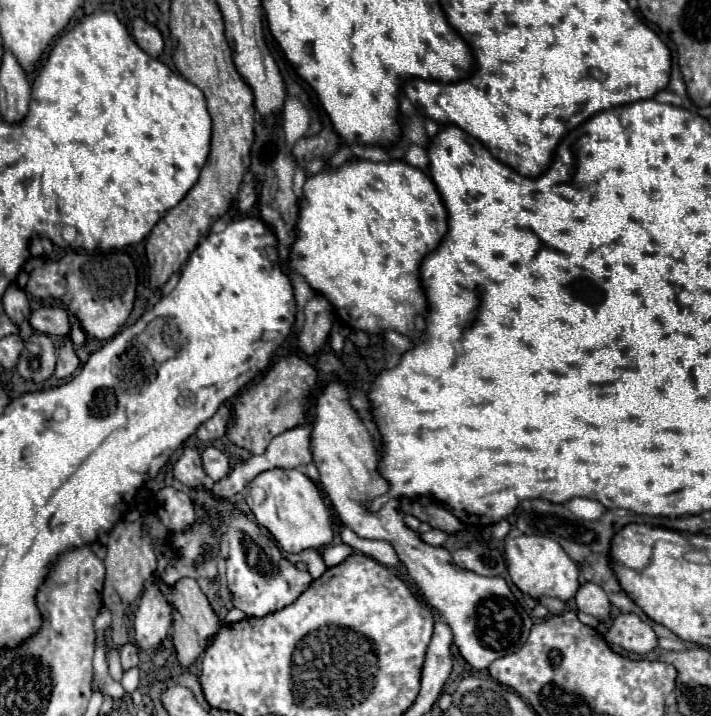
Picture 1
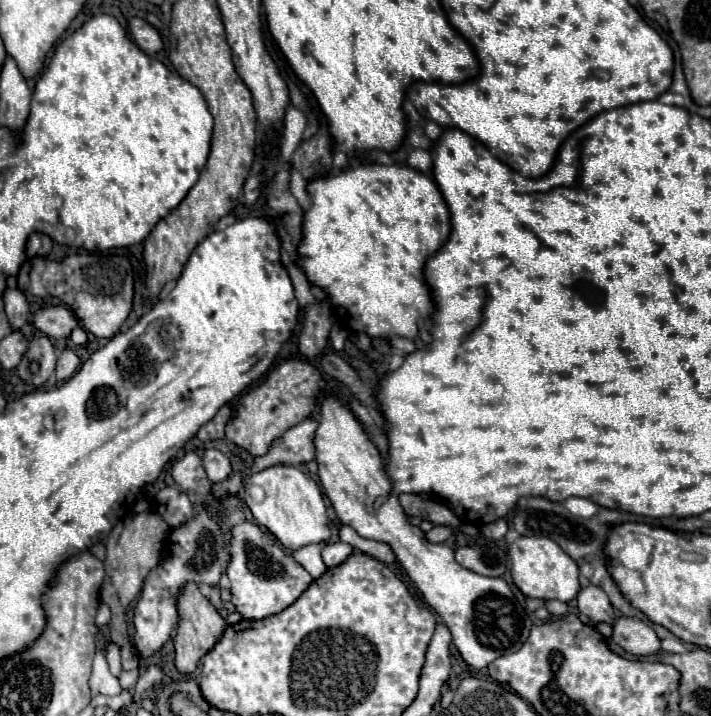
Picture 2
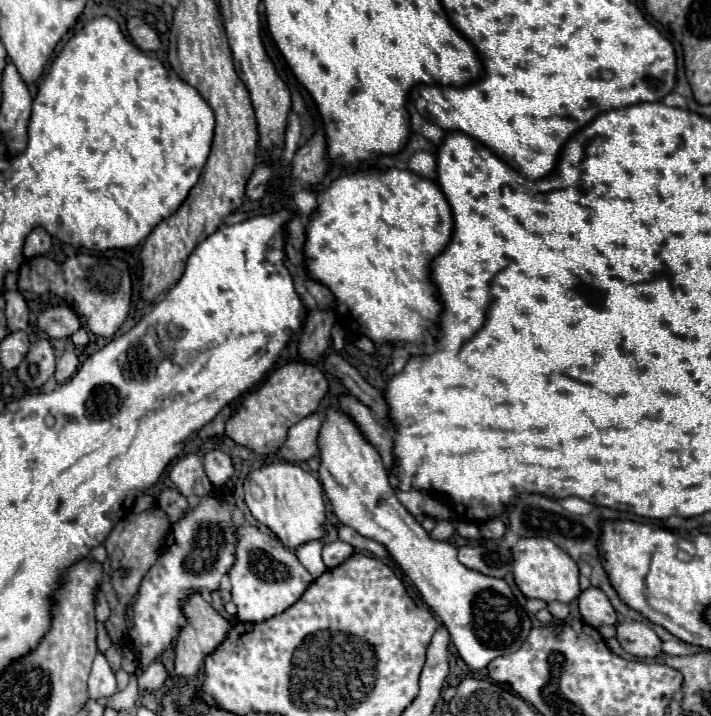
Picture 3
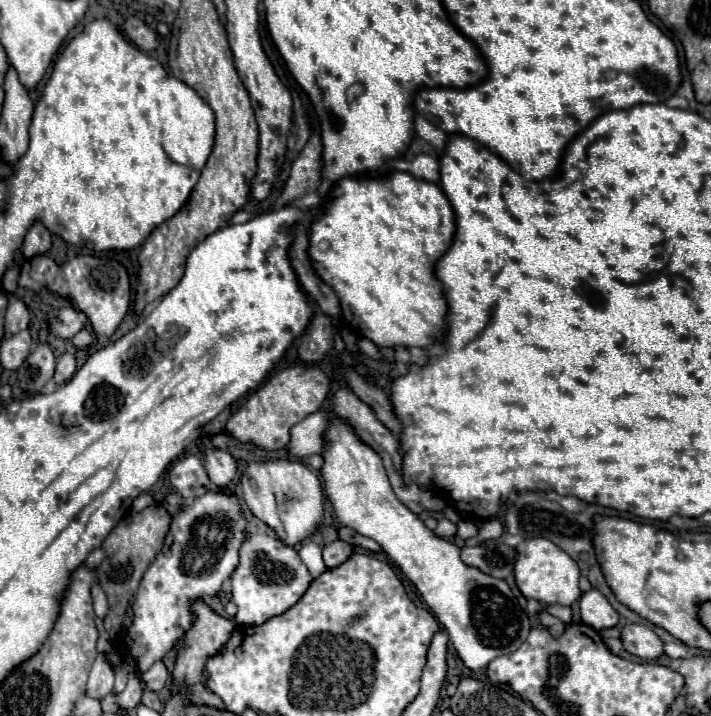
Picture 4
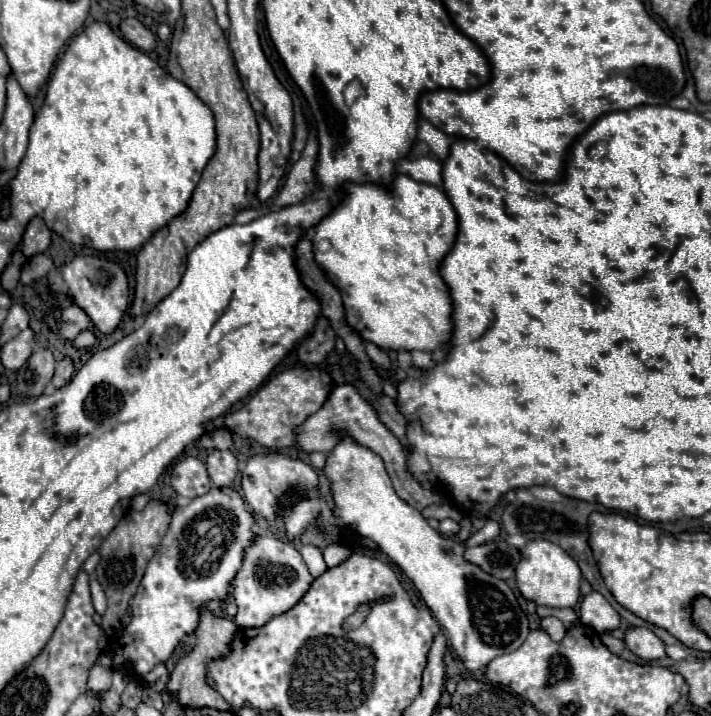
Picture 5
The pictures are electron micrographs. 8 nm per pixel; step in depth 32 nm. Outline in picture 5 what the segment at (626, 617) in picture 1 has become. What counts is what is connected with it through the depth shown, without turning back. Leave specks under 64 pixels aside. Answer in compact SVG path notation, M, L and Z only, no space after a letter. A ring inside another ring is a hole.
M630 628L626 632L626 646L638 654L642 660L660 660L666 658L664 642L650 628Z

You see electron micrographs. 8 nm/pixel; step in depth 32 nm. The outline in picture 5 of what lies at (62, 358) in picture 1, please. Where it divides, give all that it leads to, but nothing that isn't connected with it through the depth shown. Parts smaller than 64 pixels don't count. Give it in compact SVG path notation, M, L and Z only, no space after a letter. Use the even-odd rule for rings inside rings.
M64 358L62 362L56 364L56 372L54 372L54 378L52 378L52 384L54 388L62 388L70 382L72 378L72 372L74 372L74 364L70 358Z

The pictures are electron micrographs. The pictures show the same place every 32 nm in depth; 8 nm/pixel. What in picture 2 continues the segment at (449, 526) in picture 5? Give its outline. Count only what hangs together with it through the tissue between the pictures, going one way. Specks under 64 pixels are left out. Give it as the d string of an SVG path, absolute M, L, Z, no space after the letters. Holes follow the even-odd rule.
M438 524L438 526L434 526L434 528L426 534L426 538L428 538L430 542L446 542L452 534L454 534L452 528L448 528L448 526L444 526L444 524Z

